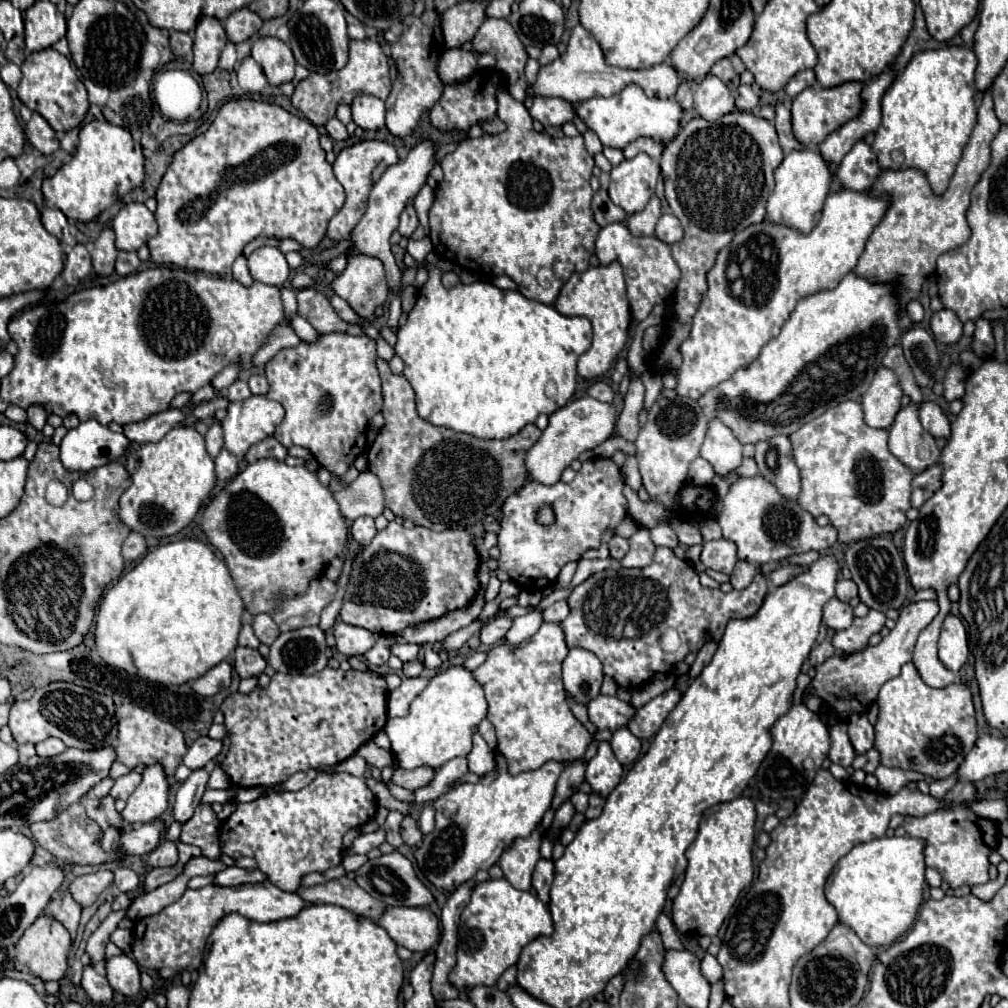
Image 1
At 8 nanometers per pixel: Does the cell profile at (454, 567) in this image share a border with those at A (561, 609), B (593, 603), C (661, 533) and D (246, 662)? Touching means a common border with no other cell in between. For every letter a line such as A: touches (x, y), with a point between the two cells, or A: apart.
A: apart
B: apart
C: apart
D: apart

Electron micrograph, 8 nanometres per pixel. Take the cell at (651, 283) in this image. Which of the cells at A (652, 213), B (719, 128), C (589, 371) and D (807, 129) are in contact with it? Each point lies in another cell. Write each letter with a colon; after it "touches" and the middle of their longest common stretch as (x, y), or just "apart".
A: touches (632, 233)
B: touches (678, 268)
C: touches (625, 285)
D: apart

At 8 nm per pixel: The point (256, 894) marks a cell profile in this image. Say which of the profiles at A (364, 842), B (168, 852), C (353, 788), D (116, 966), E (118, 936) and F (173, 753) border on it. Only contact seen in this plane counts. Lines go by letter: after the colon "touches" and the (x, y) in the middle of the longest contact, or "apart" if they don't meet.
A: apart
B: apart
C: touches (279, 888)
D: touches (135, 961)
E: touches (132, 941)
F: apart

